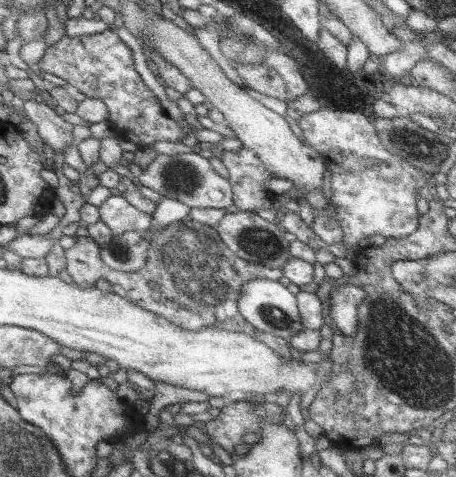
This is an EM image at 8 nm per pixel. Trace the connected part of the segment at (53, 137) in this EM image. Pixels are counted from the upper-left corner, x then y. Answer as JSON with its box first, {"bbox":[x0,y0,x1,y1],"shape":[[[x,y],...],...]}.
{"bbox":[22,101,75,154],"shape":[[[24,101],[22,108],[25,115],[36,125],[42,141],[52,150],[64,154],[66,148],[75,142],[73,125],[65,122],[53,109],[44,104],[44,101]]]}

